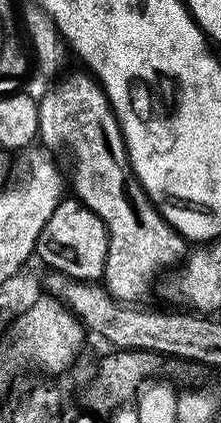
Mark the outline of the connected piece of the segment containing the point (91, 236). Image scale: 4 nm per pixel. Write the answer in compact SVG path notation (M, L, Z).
M76 199L62 200L61 206L51 215L47 227L43 227L43 235L39 235L36 256L46 265L46 270L62 273L71 281L88 281L97 283L104 278L107 267L107 251L109 250L109 232L83 202Z

